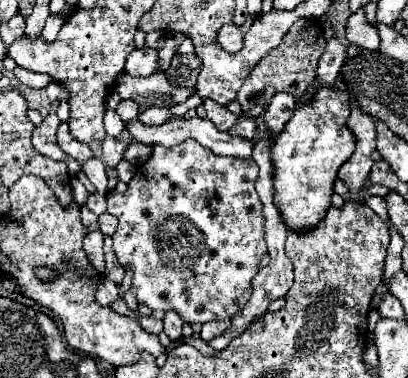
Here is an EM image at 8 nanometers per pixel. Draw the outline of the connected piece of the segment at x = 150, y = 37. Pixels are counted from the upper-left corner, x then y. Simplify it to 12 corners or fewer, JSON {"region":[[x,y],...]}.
{"region":[[164,30],[146,34],[146,46],[160,50],[166,40]]}

